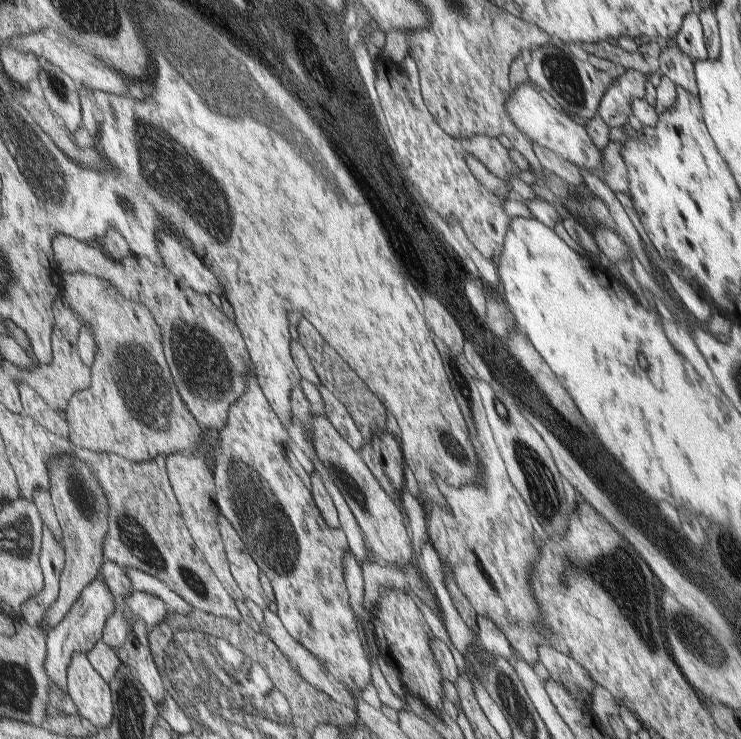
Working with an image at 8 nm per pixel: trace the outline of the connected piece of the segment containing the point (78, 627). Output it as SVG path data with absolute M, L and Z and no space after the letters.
M100 576L84 590L82 598L74 604L74 608L66 616L66 620L60 622L56 628L52 628L48 633L47 642L49 651L46 670L48 670L51 682L56 682L68 694L71 694L68 674L70 674L70 666L74 662L74 654L76 652L87 654L96 644L100 644L100 642L105 640L104 632L106 632L110 616L116 612L118 601L119 599L112 592L108 580L104 580L104 576Z

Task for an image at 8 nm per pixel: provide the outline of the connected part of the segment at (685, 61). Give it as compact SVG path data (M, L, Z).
M673 39L667 40L667 46L661 50L659 61L662 74L670 78L675 87L680 86L690 95L697 95L694 60L688 54L684 54Z

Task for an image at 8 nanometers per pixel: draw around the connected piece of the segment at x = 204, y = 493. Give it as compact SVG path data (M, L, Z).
M176 453L165 456L167 459L167 468L169 480L173 484L173 490L177 494L177 500L180 503L183 516L188 522L189 530L192 532L194 542L205 555L206 562L216 572L217 577L227 588L234 599L244 600L242 592L238 590L238 585L232 576L226 550L222 542L220 530L218 530L218 514L220 514L216 497L216 481L210 468L206 463L206 457L193 455L190 453Z

